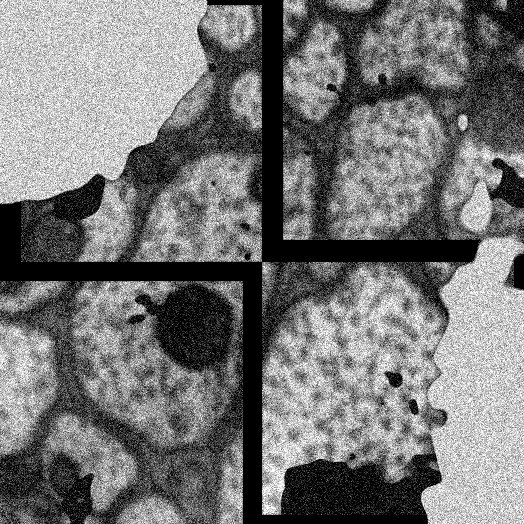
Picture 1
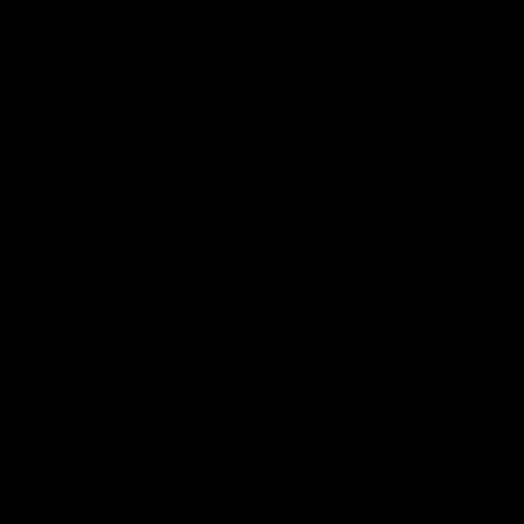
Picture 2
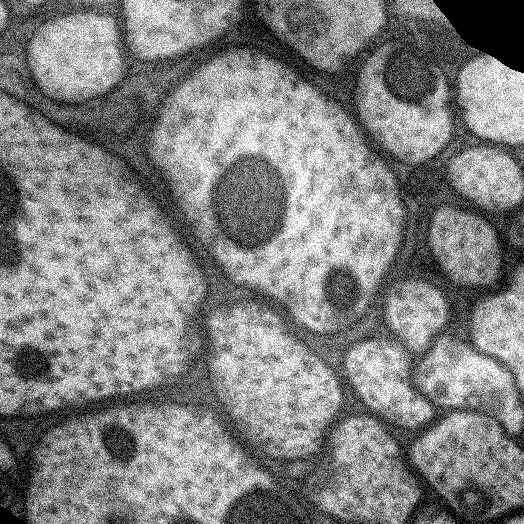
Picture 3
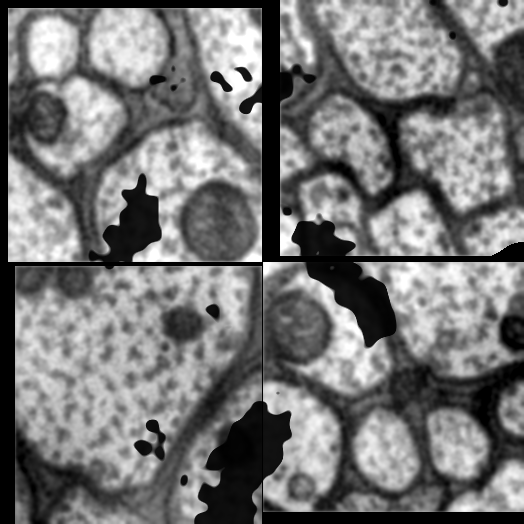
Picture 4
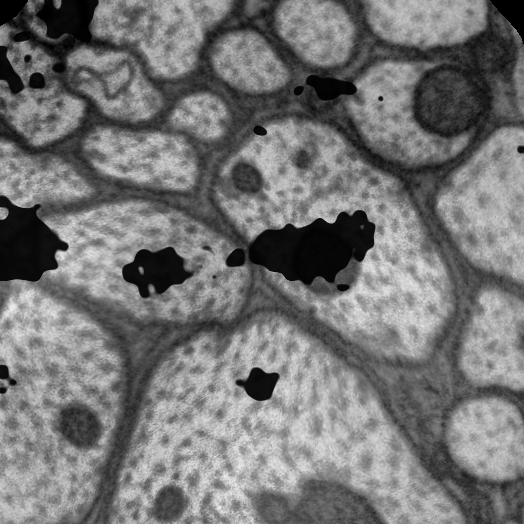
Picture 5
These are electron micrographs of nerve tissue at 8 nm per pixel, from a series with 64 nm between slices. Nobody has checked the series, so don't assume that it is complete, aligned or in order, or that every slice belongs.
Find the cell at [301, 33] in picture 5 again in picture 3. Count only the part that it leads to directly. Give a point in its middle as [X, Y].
[485, 173]

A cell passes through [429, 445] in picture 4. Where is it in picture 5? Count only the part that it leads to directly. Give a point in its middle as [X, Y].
[245, 61]

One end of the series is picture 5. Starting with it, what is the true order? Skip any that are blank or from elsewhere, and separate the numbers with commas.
5, 1, 4, 3

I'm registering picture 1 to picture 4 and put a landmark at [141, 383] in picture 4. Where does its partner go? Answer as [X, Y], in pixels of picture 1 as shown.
[403, 366]

